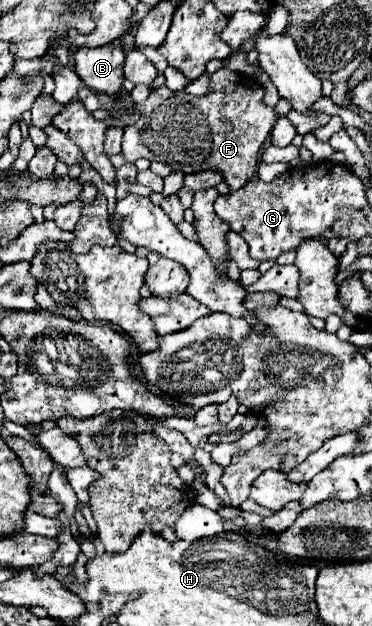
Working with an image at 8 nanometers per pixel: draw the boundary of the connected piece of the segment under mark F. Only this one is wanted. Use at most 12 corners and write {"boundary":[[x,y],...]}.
{"boundary":[[223,68],[207,96],[151,90],[123,156],[231,190],[257,172],[279,114]]}

